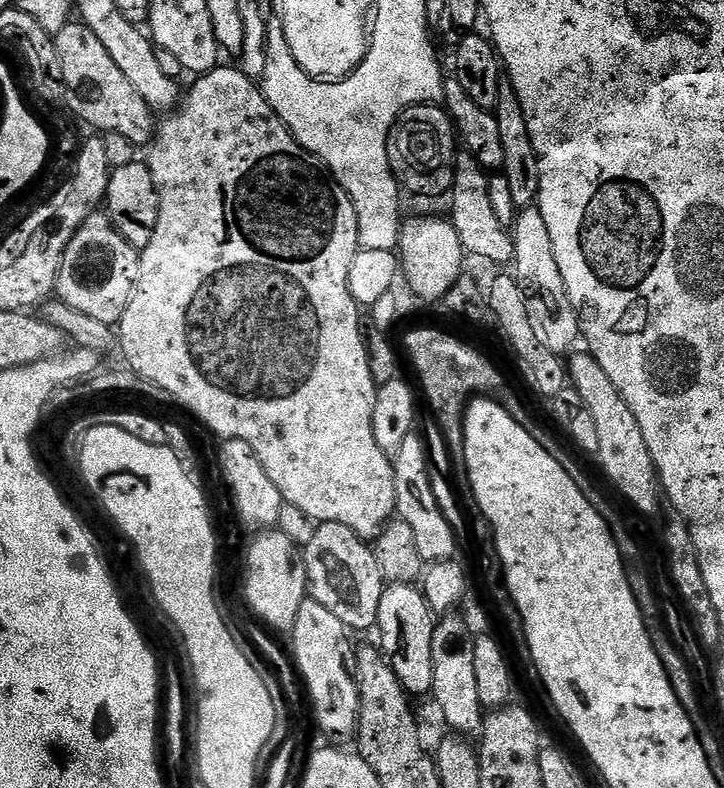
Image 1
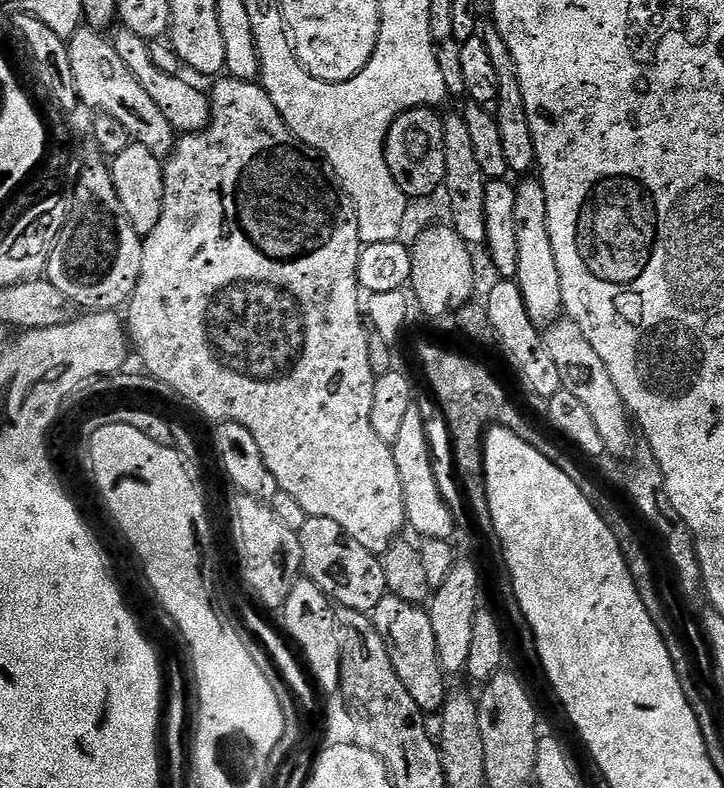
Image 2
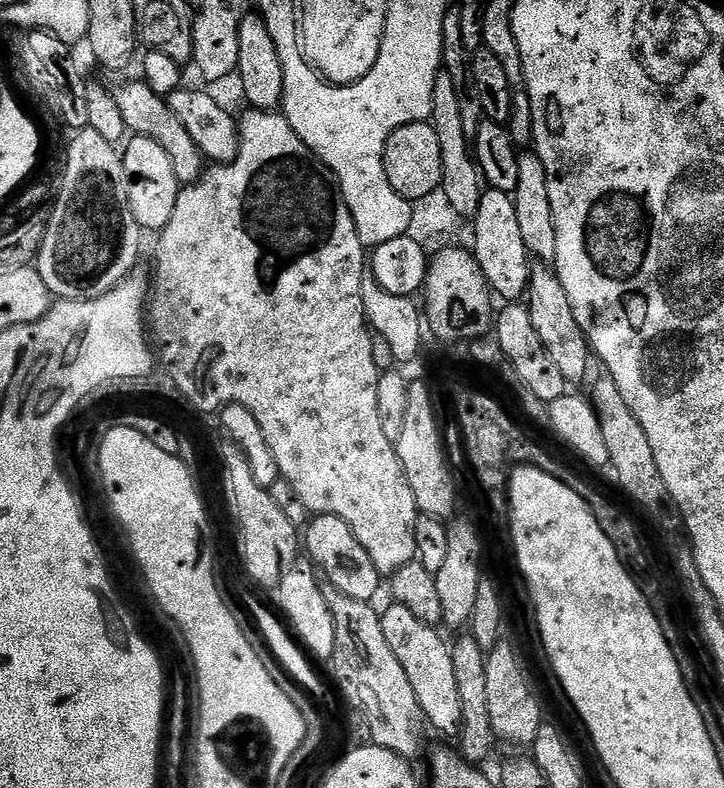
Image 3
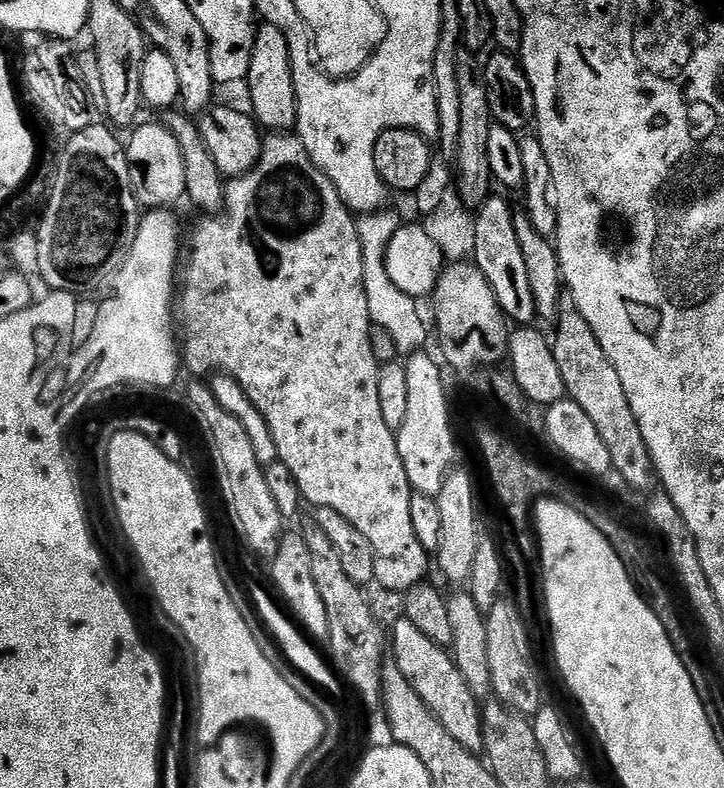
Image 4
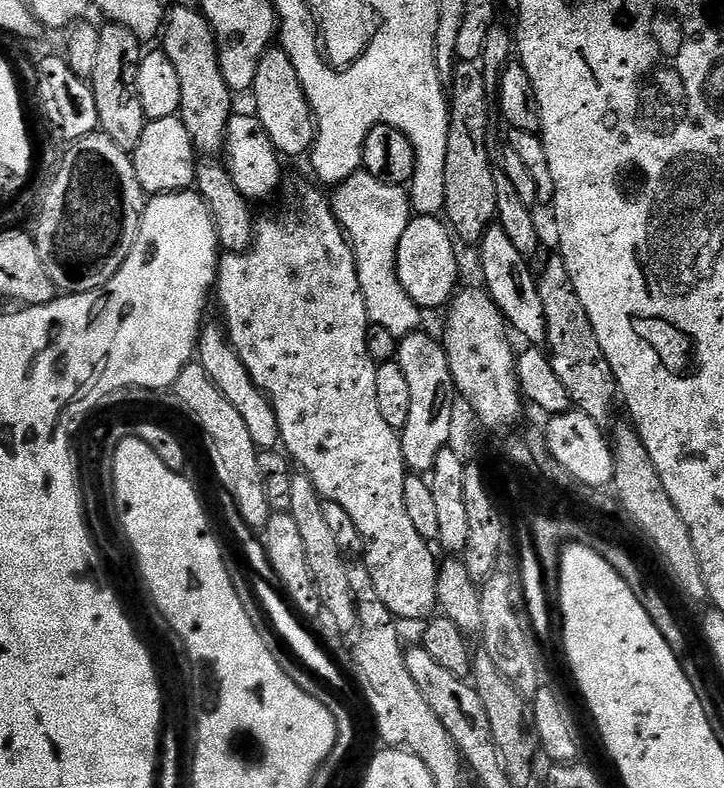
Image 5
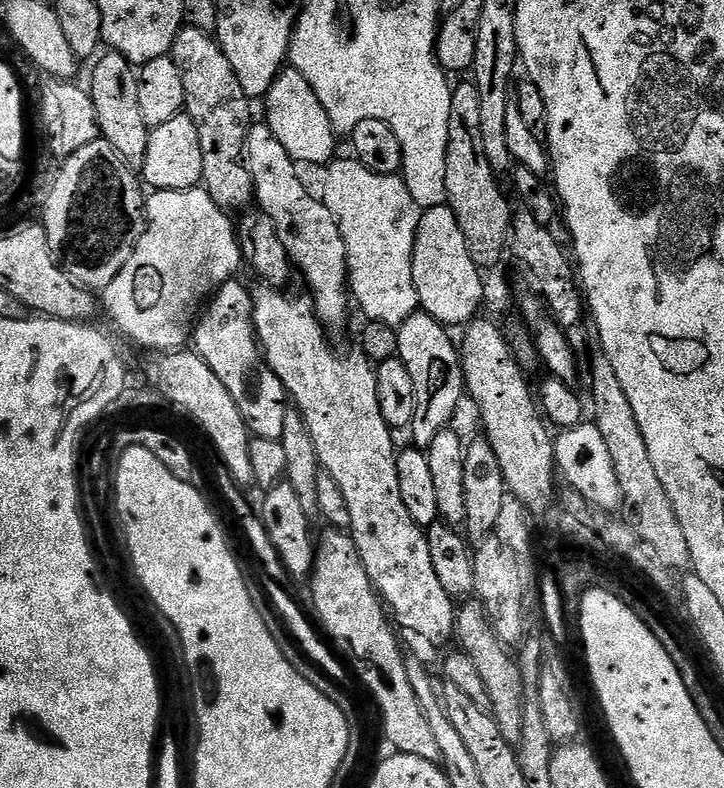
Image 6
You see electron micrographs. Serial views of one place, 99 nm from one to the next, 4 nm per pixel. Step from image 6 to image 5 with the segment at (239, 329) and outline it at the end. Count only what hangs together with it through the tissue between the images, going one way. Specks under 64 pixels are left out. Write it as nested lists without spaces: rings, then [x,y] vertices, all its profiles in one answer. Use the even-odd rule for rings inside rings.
[[[205,327],[201,331],[198,362],[204,367],[206,374],[210,374],[214,386],[218,386],[218,390],[222,390],[226,402],[230,402],[230,406],[234,406],[234,410],[238,410],[238,414],[242,414],[242,422],[246,422],[246,430],[250,430],[250,438],[254,438],[257,449],[275,449],[280,444],[280,431],[272,403],[264,395],[264,391],[254,382],[254,378],[246,370],[242,358],[238,358],[238,354],[228,342],[223,327]]]

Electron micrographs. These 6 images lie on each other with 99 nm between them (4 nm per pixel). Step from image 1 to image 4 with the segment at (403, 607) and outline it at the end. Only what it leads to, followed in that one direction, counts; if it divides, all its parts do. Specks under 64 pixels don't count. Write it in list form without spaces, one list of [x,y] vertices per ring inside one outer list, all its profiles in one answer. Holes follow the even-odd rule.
[[[403,618],[397,620],[397,624],[392,628],[392,636],[390,632],[390,656],[396,668],[410,682],[410,686],[414,686],[418,698],[426,702],[430,714],[434,714],[434,718],[438,718],[438,722],[442,722],[442,726],[450,730],[450,735],[454,739],[462,742],[466,750],[477,754],[483,753],[482,704],[476,699],[470,686],[466,686],[466,678],[462,678],[458,666],[452,661],[451,651],[426,638],[426,634],[422,634],[422,630],[414,626],[414,622]]]

